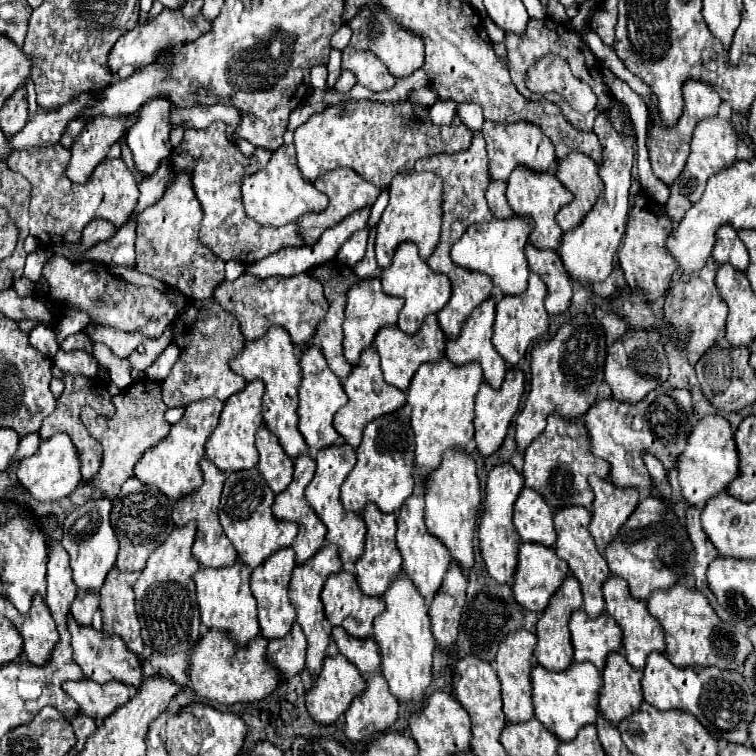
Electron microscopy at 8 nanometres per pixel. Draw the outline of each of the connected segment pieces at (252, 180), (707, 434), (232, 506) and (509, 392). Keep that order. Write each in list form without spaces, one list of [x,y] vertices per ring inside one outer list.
[[[283,144],[261,172],[247,176],[241,184],[241,194],[245,212],[263,226],[285,226],[299,220],[299,216],[303,216],[305,212],[319,212],[327,206],[327,196],[315,190],[315,186],[301,176],[293,144]]]
[[[705,416],[689,432],[687,446],[677,458],[677,472],[683,498],[689,506],[701,506],[709,498],[725,492],[725,486],[739,476],[739,454],[731,424],[721,416]]]
[[[257,468],[251,470],[239,470],[239,472],[225,472],[227,480],[223,484],[221,504],[219,504],[219,522],[235,546],[239,560],[247,564],[249,568],[259,566],[265,558],[269,558],[273,552],[291,546],[293,538],[297,536],[295,522],[279,520],[271,512],[271,504],[275,494],[267,486],[265,478],[259,474]]]
[[[517,366],[507,370],[505,380],[499,390],[493,390],[487,382],[481,384],[481,388],[475,396],[475,442],[477,442],[477,450],[481,456],[491,456],[501,446],[501,442],[507,434],[507,428],[511,424],[511,418],[519,410],[523,392],[525,392],[525,376],[523,376],[523,370]]]

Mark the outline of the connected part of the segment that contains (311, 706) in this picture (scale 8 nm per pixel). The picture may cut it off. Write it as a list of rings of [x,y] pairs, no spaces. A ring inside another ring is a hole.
[[[341,654],[327,656],[323,662],[325,664],[321,668],[321,674],[317,674],[317,678],[313,680],[313,686],[305,692],[305,706],[313,720],[323,722],[323,724],[333,724],[337,722],[341,714],[347,712],[351,700],[363,692],[365,684],[363,684],[361,672],[351,662],[347,662],[347,658],[343,658]]]

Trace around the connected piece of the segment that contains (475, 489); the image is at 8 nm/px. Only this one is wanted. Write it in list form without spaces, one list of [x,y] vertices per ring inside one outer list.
[[[447,450],[443,462],[435,468],[435,474],[425,482],[425,524],[427,530],[447,546],[451,558],[465,570],[471,570],[473,566],[473,534],[477,530],[479,508],[481,490],[475,474],[475,460],[467,452]]]

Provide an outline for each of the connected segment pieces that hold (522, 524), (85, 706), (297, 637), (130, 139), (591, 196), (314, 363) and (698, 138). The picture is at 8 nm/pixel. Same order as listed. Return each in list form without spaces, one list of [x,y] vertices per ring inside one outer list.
[[[527,486],[515,500],[513,524],[521,536],[521,542],[535,542],[543,546],[553,546],[555,542],[557,534],[553,528],[553,512],[543,498]]]
[[[89,678],[77,680],[77,682],[65,682],[63,690],[69,698],[73,698],[79,704],[79,710],[91,718],[107,718],[115,712],[115,708],[123,706],[131,692],[123,682],[107,682],[99,686],[97,682],[91,682]]]
[[[295,622],[291,632],[281,640],[271,640],[267,648],[267,660],[281,672],[283,678],[291,678],[305,668],[307,640],[301,626]]]
[[[155,98],[141,108],[139,120],[127,134],[127,146],[133,152],[135,170],[143,176],[153,176],[159,162],[171,154],[169,144],[169,110],[173,102]]]
[[[575,152],[567,154],[563,160],[557,160],[555,178],[573,194],[573,202],[557,212],[557,222],[563,232],[575,228],[603,192],[603,182],[597,170],[597,164],[587,158],[587,154]]]
[[[319,346],[305,348],[301,352],[299,366],[301,366],[301,374],[303,374],[299,390],[297,390],[297,396],[299,396],[299,408],[297,408],[299,432],[305,438],[309,450],[317,452],[325,446],[331,446],[331,444],[339,442],[339,434],[333,428],[333,414],[339,410],[339,406],[347,404],[347,394],[343,394],[341,380],[327,366],[325,356],[323,356]]]
[[[717,116],[717,118],[703,118],[697,124],[697,128],[693,132],[693,140],[691,140],[691,154],[687,158],[687,164],[685,164],[681,176],[671,186],[671,196],[667,202],[669,216],[675,222],[679,222],[685,216],[685,212],[693,206],[693,202],[697,202],[701,198],[705,184],[707,184],[707,178],[711,174],[719,172],[721,168],[731,166],[737,160],[735,154],[737,154],[737,132],[733,130],[733,126],[727,120],[721,120]]]

